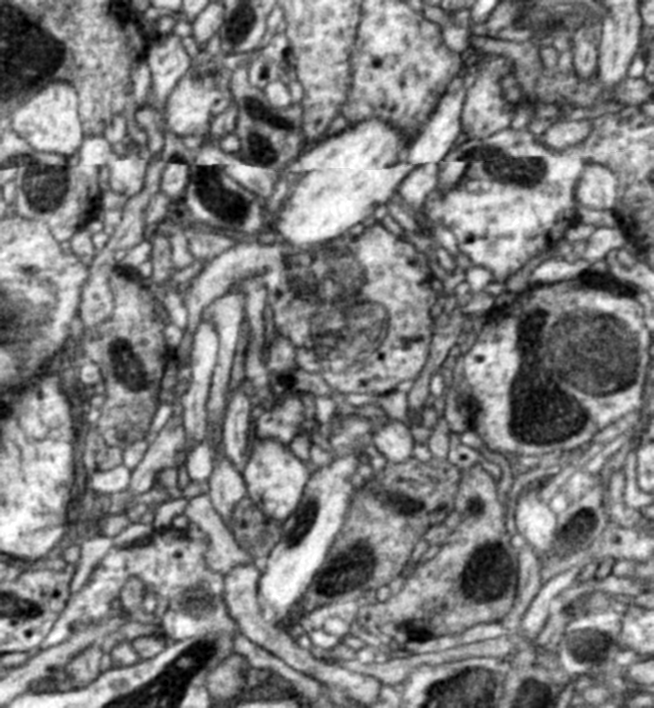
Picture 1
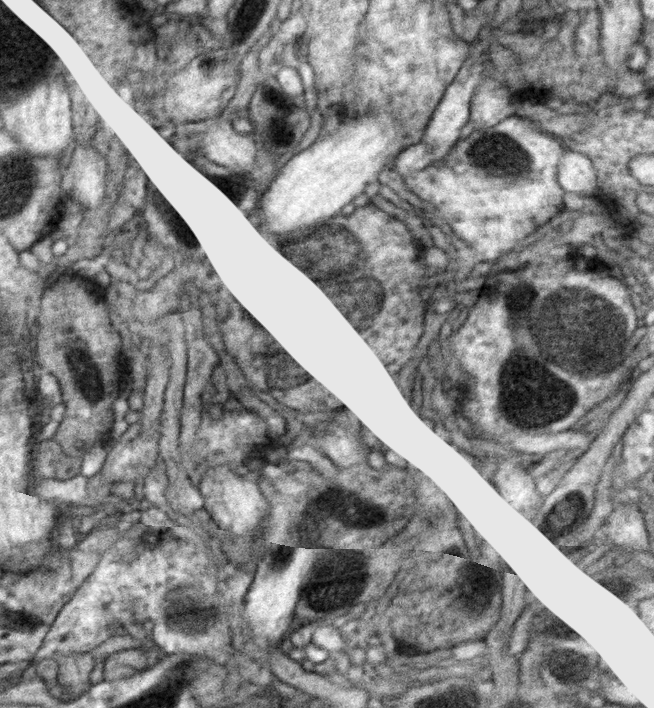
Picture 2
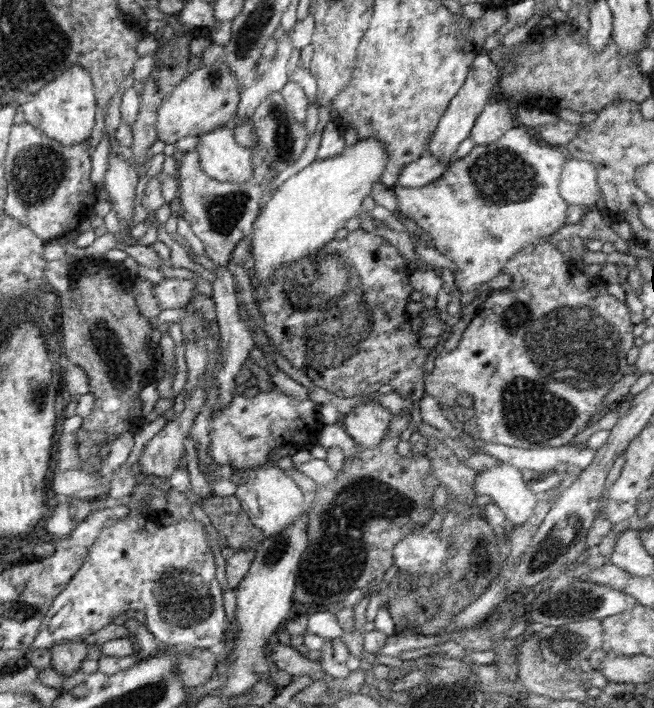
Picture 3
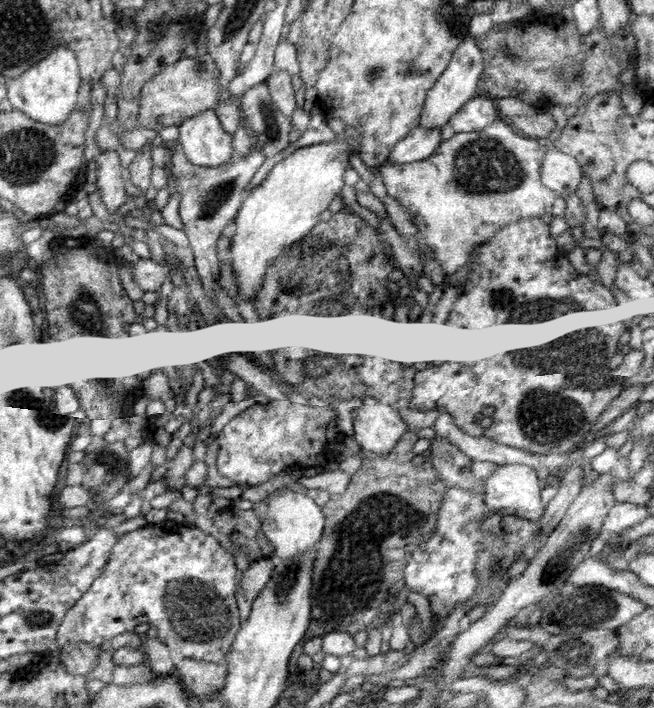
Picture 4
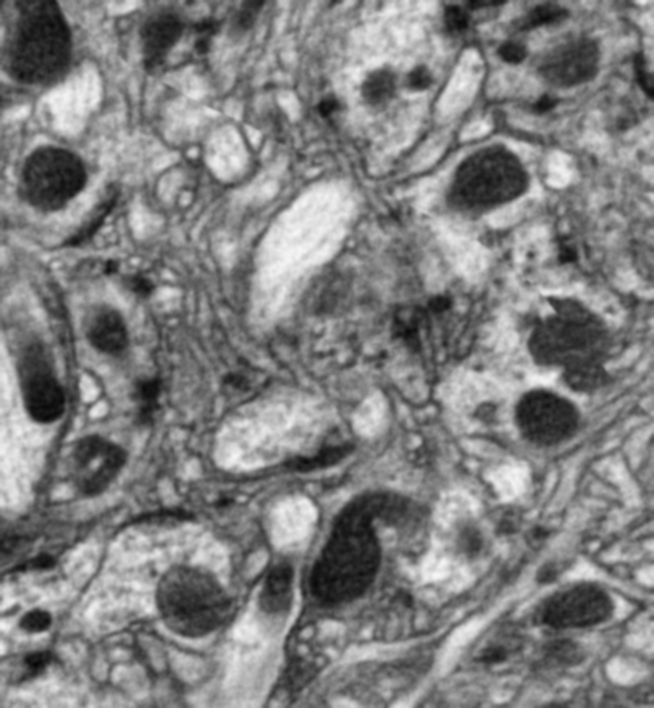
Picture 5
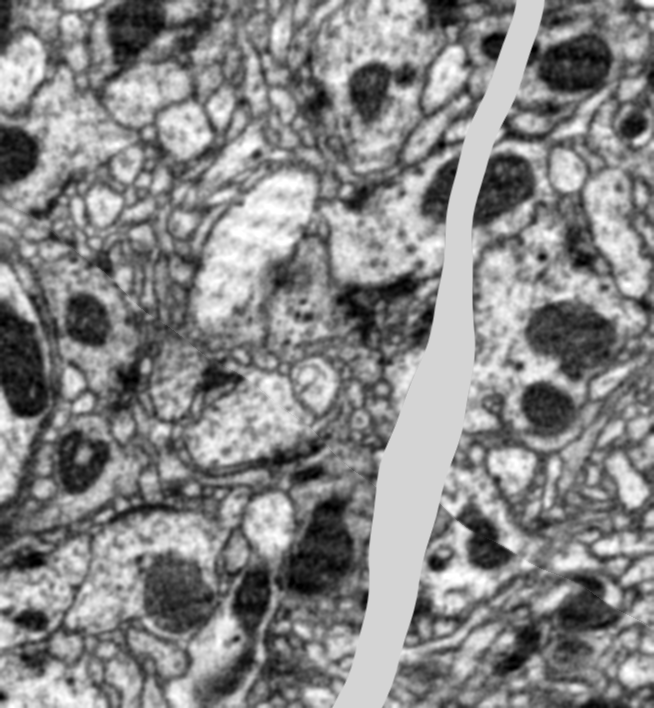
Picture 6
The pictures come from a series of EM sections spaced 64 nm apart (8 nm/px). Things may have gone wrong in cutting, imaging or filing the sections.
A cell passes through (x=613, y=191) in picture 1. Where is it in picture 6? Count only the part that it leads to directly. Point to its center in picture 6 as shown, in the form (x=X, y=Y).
(x=569, y=172)

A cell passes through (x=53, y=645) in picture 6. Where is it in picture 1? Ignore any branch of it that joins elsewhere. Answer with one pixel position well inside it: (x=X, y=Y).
(x=84, y=668)

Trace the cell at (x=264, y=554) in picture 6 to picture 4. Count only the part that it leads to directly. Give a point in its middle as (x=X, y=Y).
(x=293, y=522)

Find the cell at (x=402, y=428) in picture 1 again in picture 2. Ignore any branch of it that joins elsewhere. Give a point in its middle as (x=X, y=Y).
(x=343, y=445)

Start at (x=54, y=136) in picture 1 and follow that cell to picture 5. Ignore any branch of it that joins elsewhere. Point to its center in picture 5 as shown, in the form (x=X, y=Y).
(x=67, y=110)

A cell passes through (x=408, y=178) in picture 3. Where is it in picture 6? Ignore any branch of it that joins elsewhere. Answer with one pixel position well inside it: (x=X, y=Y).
(x=433, y=127)

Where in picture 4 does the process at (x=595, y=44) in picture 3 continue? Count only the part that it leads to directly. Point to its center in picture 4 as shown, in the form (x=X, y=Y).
(x=587, y=13)

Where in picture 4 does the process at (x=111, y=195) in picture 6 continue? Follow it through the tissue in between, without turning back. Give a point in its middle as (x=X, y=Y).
(x=111, y=190)

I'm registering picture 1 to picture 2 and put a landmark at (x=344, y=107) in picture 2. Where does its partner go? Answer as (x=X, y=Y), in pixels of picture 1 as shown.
(x=331, y=123)

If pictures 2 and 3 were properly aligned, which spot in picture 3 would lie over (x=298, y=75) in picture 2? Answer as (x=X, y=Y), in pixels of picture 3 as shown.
(x=301, y=89)

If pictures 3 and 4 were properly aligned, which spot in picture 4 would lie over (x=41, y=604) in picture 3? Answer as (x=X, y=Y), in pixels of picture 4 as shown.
(x=55, y=611)

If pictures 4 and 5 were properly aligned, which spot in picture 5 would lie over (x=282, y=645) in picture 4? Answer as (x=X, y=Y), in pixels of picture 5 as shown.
(x=277, y=632)

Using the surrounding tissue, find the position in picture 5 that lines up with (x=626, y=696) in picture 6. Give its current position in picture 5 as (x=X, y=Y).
(x=610, y=693)

